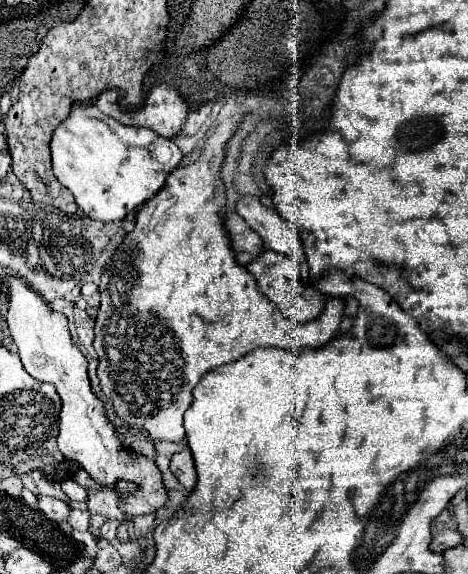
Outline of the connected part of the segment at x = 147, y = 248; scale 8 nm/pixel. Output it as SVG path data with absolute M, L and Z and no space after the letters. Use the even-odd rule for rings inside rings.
M239 115L223 121L209 137L207 147L193 165L177 167L171 171L171 175L167 175L161 191L151 197L137 213L135 227L127 233L119 251L107 263L109 269L105 269L101 275L101 309L95 319L93 339L93 347L99 355L97 377L101 391L111 399L113 409L117 417L121 417L123 425L129 427L133 441L183 441L183 413L193 401L195 385L207 371L233 363L257 347L277 347L291 351L299 347L323 347L337 333L345 313L343 299L329 299L321 319L301 327L299 323L283 317L283 313L279 313L277 307L257 291L253 275L235 263L219 215L225 205L219 167L223 161L225 141L231 137L237 121Z

